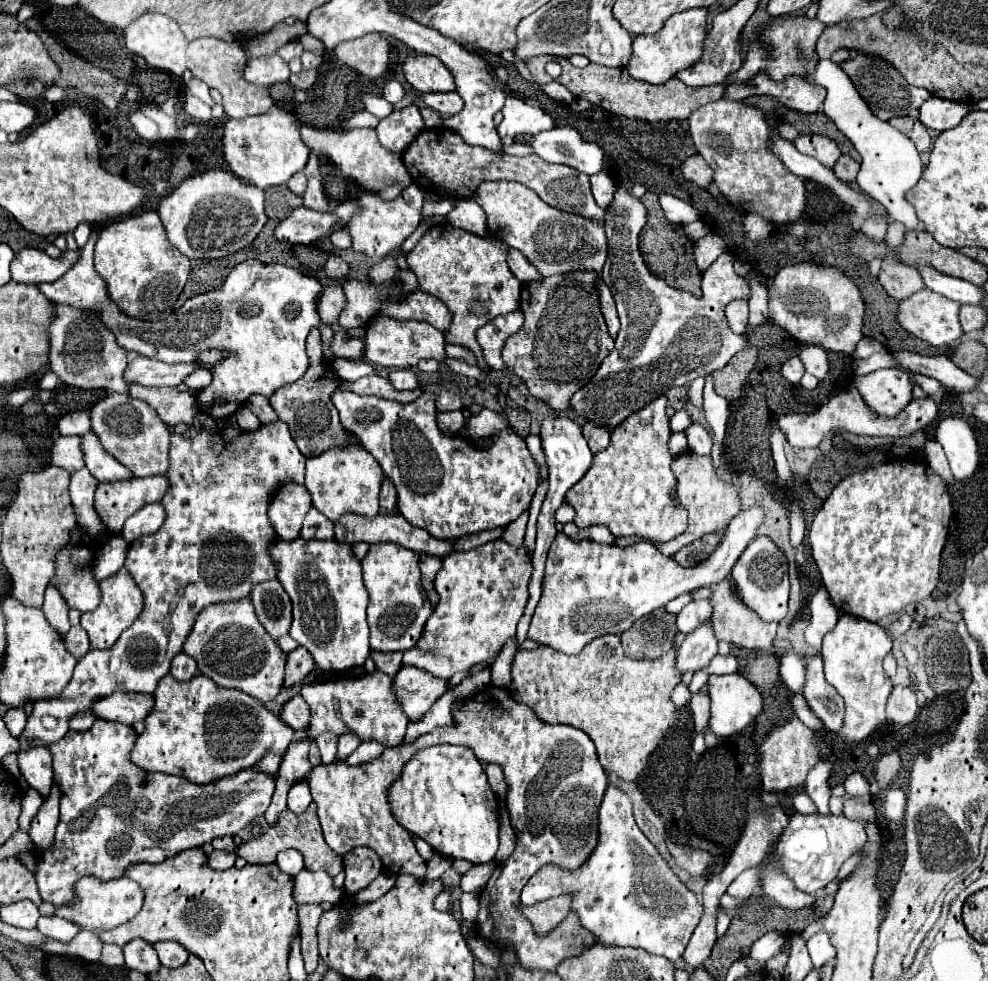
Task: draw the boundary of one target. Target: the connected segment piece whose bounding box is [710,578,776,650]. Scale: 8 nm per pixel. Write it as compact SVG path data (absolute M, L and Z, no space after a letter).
M730 578L712 586L710 602L714 608L712 626L714 626L718 640L726 640L730 644L736 644L742 648L752 648L752 650L768 650L772 646L772 640L776 636L776 624L774 622L762 622L752 610L746 610L746 606L742 606L742 602L738 602L738 596L734 594Z

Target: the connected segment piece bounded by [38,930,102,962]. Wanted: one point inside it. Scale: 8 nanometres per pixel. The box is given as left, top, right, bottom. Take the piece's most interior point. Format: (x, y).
(87, 945)

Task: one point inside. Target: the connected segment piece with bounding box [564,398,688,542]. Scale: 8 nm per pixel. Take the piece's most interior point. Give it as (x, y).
(630, 489)

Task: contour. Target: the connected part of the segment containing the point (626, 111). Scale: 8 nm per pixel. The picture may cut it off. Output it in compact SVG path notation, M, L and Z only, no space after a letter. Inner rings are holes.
M536 56L528 60L528 70L536 84L544 86L552 82L552 76L546 72L548 62L558 62L562 66L562 76L558 82L566 86L576 98L584 98L592 102L594 106L604 108L606 112L620 114L626 118L638 118L638 120L648 120L648 122L658 122L658 120L684 120L688 118L696 108L716 102L724 96L724 86L704 86L704 88L690 88L678 78L672 78L666 86L646 86L646 82L634 82L630 78L626 68L608 68L600 64L588 64L586 68L574 68L566 58L554 58L554 56Z

